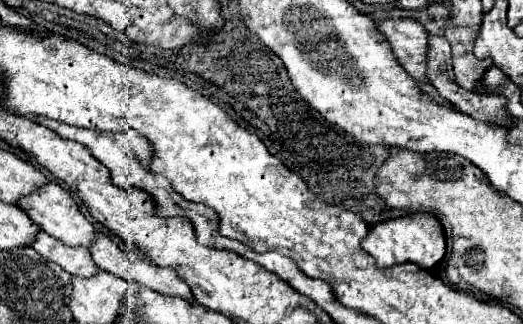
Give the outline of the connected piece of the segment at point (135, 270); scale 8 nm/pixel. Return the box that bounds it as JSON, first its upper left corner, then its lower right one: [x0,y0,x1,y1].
[90,234,194,302]

